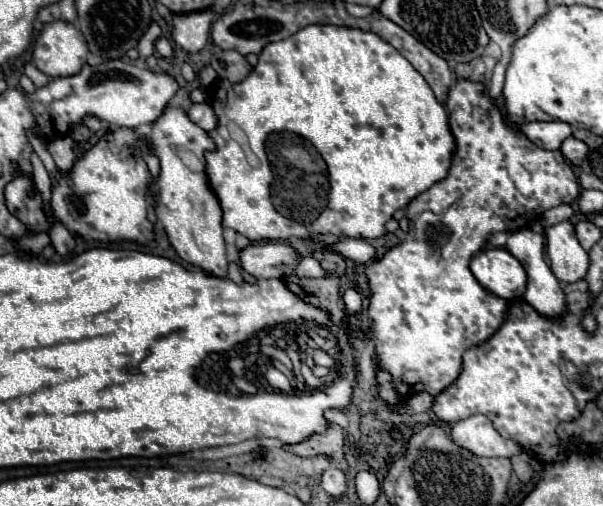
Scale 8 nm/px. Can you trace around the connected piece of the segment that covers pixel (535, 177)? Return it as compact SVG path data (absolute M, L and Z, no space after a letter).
M456 81L450 89L450 129L456 137L450 173L408 205L408 239L366 267L372 289L368 315L374 321L372 343L380 357L380 367L392 373L394 385L414 385L414 393L428 391L430 395L438 395L454 383L462 367L462 353L486 341L504 321L506 301L488 293L468 269L472 255L486 245L486 235L512 233L516 231L513 229L520 229L513 228L512 219L526 215L534 219L546 209L572 203L580 195L576 175L562 153L540 149L520 131L512 129L504 113L482 91L484 85L472 81Z

